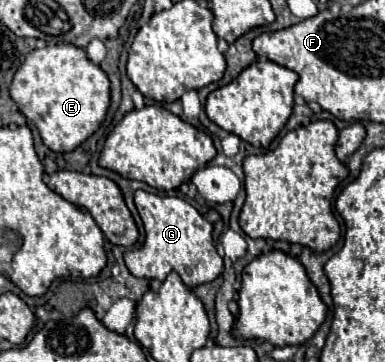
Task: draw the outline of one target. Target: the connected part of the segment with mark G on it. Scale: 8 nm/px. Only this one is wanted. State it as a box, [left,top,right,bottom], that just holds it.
[124,190,224,288]

